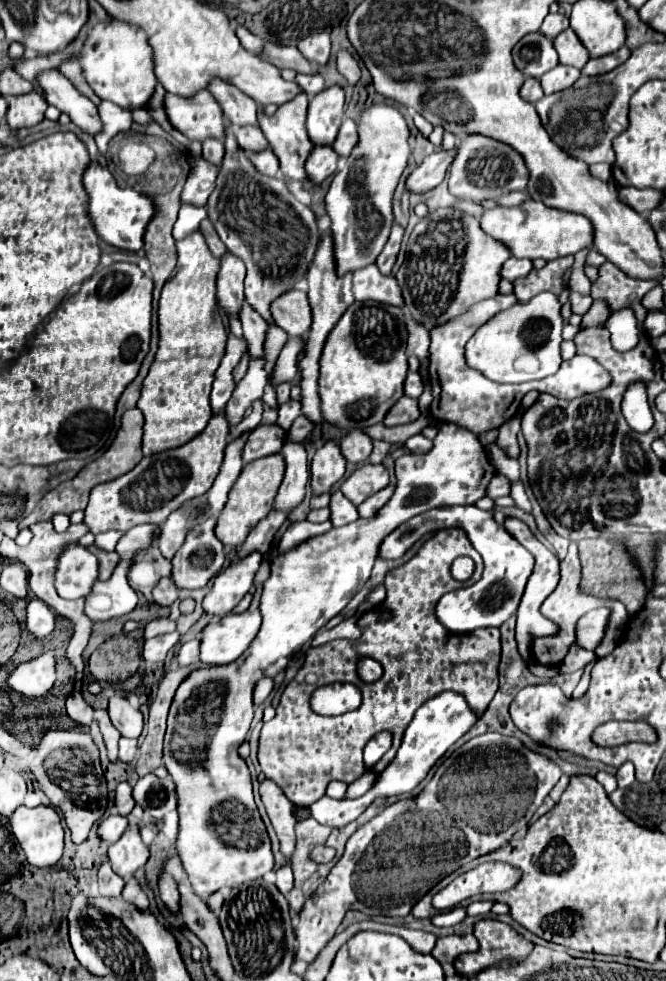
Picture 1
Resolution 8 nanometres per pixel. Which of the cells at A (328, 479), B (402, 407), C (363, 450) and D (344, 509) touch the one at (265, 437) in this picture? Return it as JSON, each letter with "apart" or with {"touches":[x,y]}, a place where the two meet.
{"A":"apart","B":"apart","C":"apart","D":"apart"}

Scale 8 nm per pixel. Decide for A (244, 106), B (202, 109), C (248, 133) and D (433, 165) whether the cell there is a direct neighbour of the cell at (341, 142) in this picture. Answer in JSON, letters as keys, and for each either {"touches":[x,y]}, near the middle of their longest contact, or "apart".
{"A":"apart","B":"apart","C":"apart","D":"apart"}

